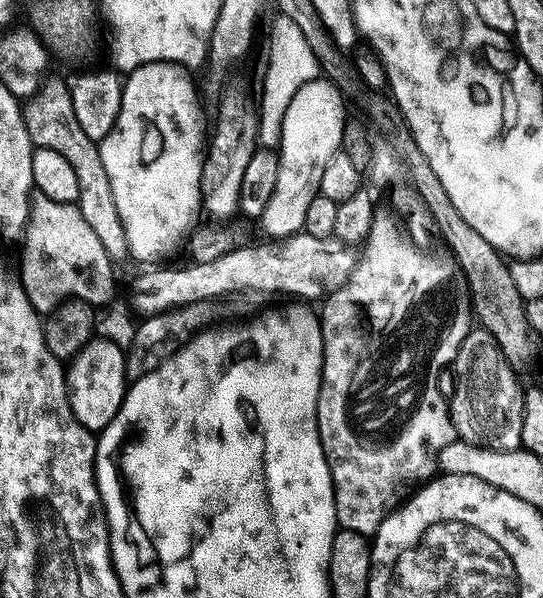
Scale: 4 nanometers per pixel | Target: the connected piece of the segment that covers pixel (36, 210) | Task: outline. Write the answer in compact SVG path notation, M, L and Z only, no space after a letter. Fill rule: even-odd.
M38 194L29 201L29 208L30 217L24 220L24 239L21 241L22 268L20 264L22 288L26 292L28 302L32 302L32 306L39 314L53 312L65 298L72 297L83 300L85 304L109 305L116 296L114 295L115 265L104 250L100 238L96 238L92 226L88 226L88 221L78 209L77 203L53 201L52 198Z

